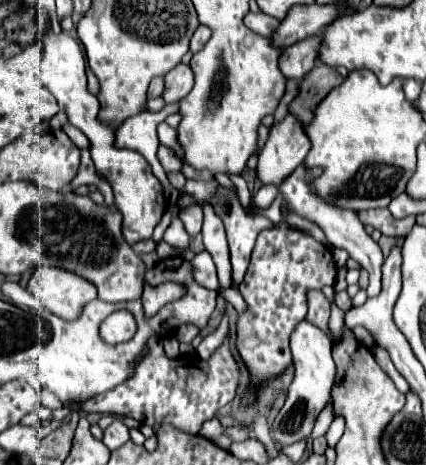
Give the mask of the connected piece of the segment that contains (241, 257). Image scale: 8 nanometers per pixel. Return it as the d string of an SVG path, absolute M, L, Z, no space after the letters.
M219 187L211 205L215 213L223 219L223 225L227 231L229 255L231 255L231 265L233 265L231 285L239 287L239 283L243 281L247 273L249 257L251 257L259 231L263 231L265 227L267 229L273 227L273 223L267 217L251 217L249 213L245 213L237 195L227 191L225 187Z

